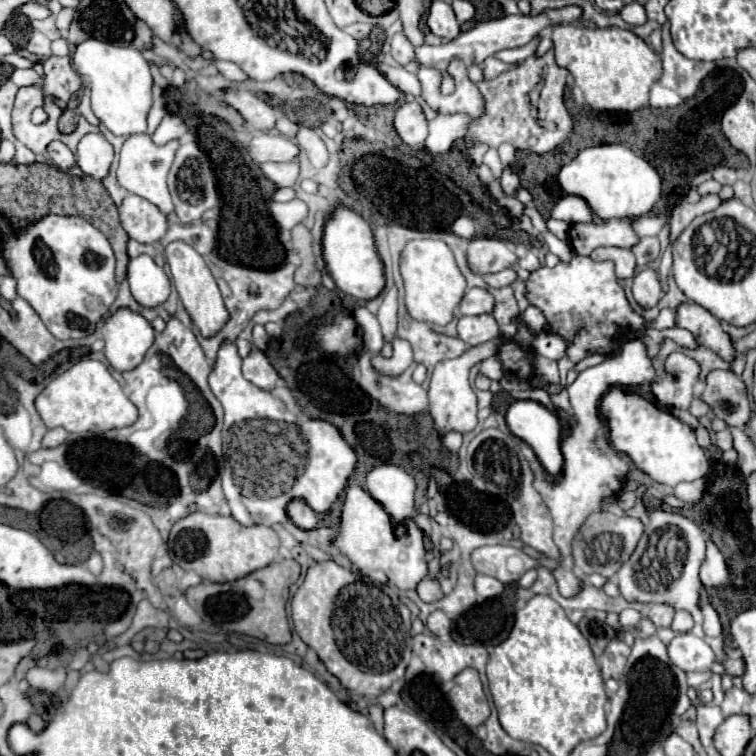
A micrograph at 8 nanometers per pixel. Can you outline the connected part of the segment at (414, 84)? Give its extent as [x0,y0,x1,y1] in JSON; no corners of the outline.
[377,62,421,96]

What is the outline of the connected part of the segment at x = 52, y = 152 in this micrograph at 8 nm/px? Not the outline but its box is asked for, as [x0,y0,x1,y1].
[47,142,77,170]

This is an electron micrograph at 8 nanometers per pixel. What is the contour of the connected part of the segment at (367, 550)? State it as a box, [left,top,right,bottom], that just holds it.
[335,484,427,590]

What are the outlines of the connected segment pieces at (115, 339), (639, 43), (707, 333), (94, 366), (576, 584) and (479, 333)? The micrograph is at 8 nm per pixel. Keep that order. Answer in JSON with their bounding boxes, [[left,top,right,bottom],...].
[[103,308,155,372],[551,24,661,112],[675,302,735,360],[37,360,137,432],[553,566,583,598],[457,314,499,346]]

